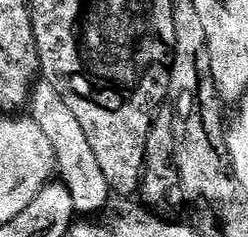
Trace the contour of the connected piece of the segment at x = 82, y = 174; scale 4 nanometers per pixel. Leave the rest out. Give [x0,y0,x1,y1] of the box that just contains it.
[30,83,113,215]

